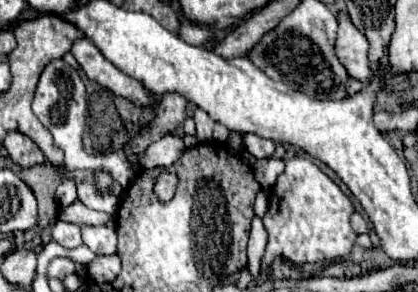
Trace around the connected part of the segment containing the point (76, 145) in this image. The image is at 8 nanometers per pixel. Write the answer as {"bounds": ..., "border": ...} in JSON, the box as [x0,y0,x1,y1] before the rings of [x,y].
{"bounds":[32,59,136,189],"border":[[[54,59],[46,65],[46,69],[40,75],[38,87],[36,87],[36,95],[34,95],[34,103],[32,103],[32,111],[36,113],[36,117],[40,119],[40,123],[52,133],[54,145],[58,149],[64,151],[64,171],[76,171],[76,169],[104,169],[110,171],[112,177],[124,187],[128,189],[136,175],[128,169],[124,156],[116,152],[97,152],[88,154],[84,151],[82,145],[82,137],[86,133],[86,113],[88,113],[88,99],[86,99],[86,89],[84,83],[78,75],[78,71],[74,67],[70,67],[66,61],[62,59]]]}

